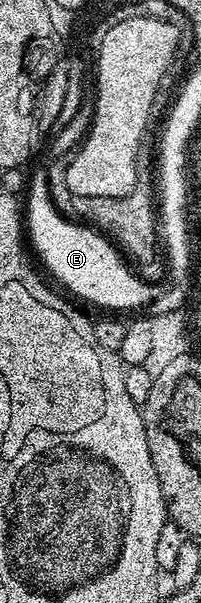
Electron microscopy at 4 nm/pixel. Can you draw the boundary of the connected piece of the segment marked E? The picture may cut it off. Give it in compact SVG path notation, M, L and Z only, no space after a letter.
M31 184L28 189L29 197L30 209L28 205L24 213L29 244L35 254L38 252L42 256L43 263L50 268L51 275L60 284L67 285L76 296L83 297L94 305L103 305L106 308L103 310L106 311L138 309L141 305L148 304L150 297L157 295L159 286L143 280L133 268L130 270L131 266L107 238L93 228L75 223L59 213L50 198L48 184Z

